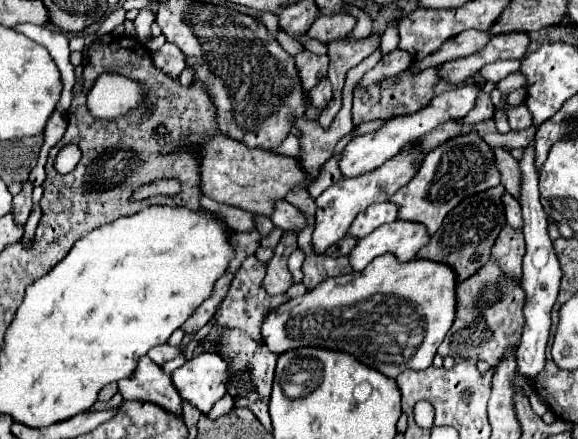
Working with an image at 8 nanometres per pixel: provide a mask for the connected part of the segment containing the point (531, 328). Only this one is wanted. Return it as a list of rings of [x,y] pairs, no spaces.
[[[533,142],[525,148],[525,156],[521,160],[521,172],[523,172],[523,188],[521,188],[521,208],[523,208],[523,236],[527,242],[527,252],[523,256],[523,278],[521,288],[525,292],[525,326],[521,332],[521,344],[517,348],[517,364],[519,372],[525,376],[535,378],[543,366],[545,366],[545,346],[549,338],[551,328],[551,308],[559,294],[559,280],[561,280],[561,268],[557,262],[557,254],[553,250],[553,242],[547,236],[547,214],[541,208],[539,202],[539,190],[537,190],[537,172],[533,166]]]

